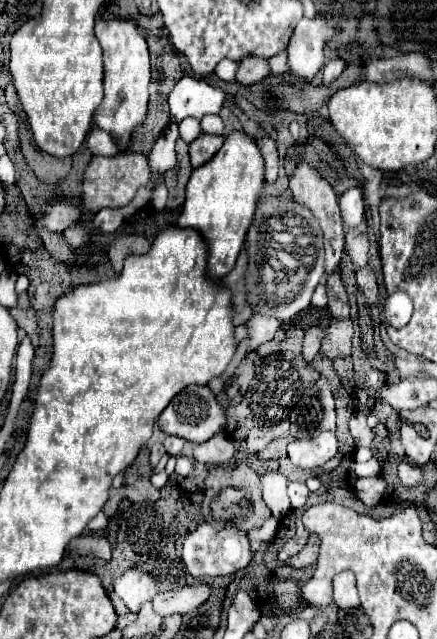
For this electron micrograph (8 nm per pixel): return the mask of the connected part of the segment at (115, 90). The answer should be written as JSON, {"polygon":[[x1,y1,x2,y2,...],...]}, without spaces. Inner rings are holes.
{"polygon":[[96,20,96,38,104,50,104,100,94,112,94,122,108,132,124,150,132,142,132,134,148,114,148,84,150,84,150,54,134,20]]}

